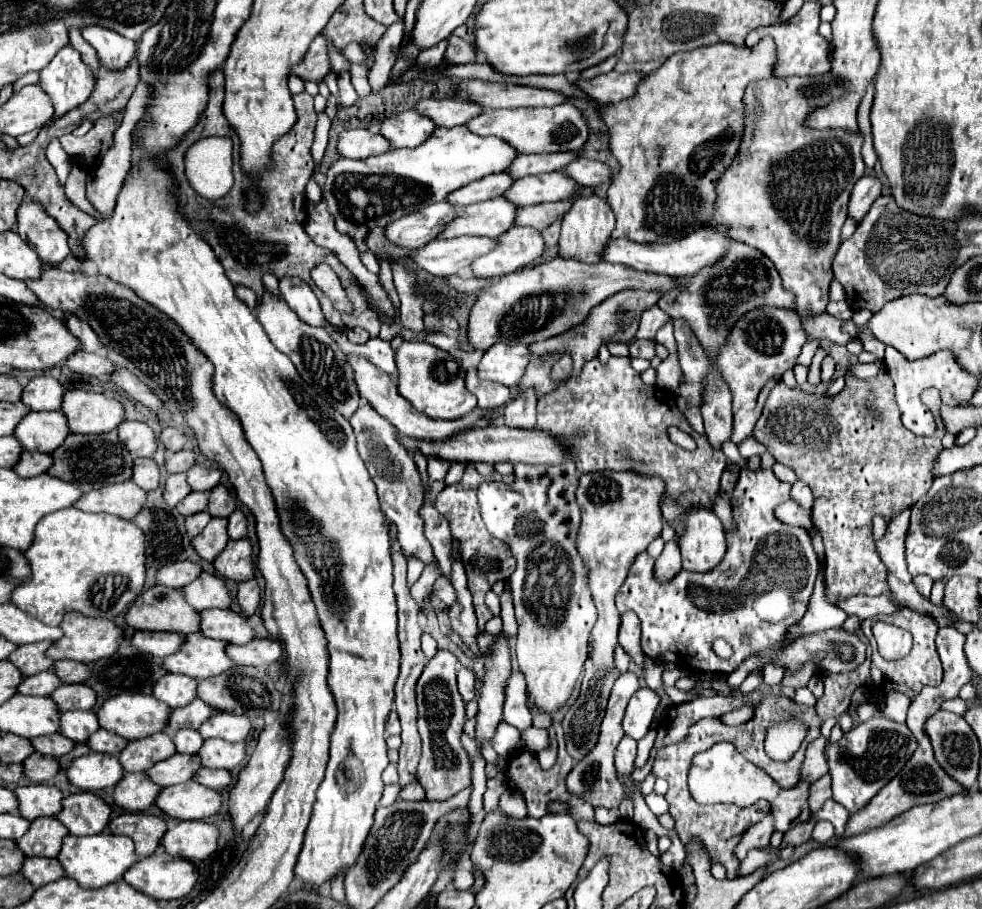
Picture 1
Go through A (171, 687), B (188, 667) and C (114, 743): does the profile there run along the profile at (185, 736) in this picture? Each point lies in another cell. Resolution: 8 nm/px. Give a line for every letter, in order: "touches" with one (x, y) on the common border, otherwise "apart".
A: apart
B: apart
C: apart

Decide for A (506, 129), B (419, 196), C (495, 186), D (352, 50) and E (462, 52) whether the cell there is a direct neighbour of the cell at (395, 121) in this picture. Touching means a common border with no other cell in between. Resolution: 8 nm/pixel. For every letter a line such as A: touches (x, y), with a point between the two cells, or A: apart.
A: apart
B: touches (417, 145)
C: apart
D: apart
E: apart

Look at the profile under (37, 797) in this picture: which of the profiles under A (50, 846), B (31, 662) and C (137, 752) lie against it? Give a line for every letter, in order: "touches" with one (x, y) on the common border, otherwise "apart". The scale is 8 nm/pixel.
A: touches (42, 816)
B: apart
C: apart

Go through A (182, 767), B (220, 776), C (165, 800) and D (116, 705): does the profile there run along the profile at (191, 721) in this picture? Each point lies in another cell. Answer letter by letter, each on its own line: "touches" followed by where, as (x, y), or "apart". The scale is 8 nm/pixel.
A: apart
B: apart
C: apart
D: touches (167, 719)

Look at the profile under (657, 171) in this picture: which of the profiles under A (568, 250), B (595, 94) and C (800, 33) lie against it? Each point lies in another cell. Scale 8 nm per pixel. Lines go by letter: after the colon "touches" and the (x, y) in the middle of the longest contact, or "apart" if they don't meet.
A: touches (613, 214)
B: touches (623, 99)
C: touches (775, 48)

